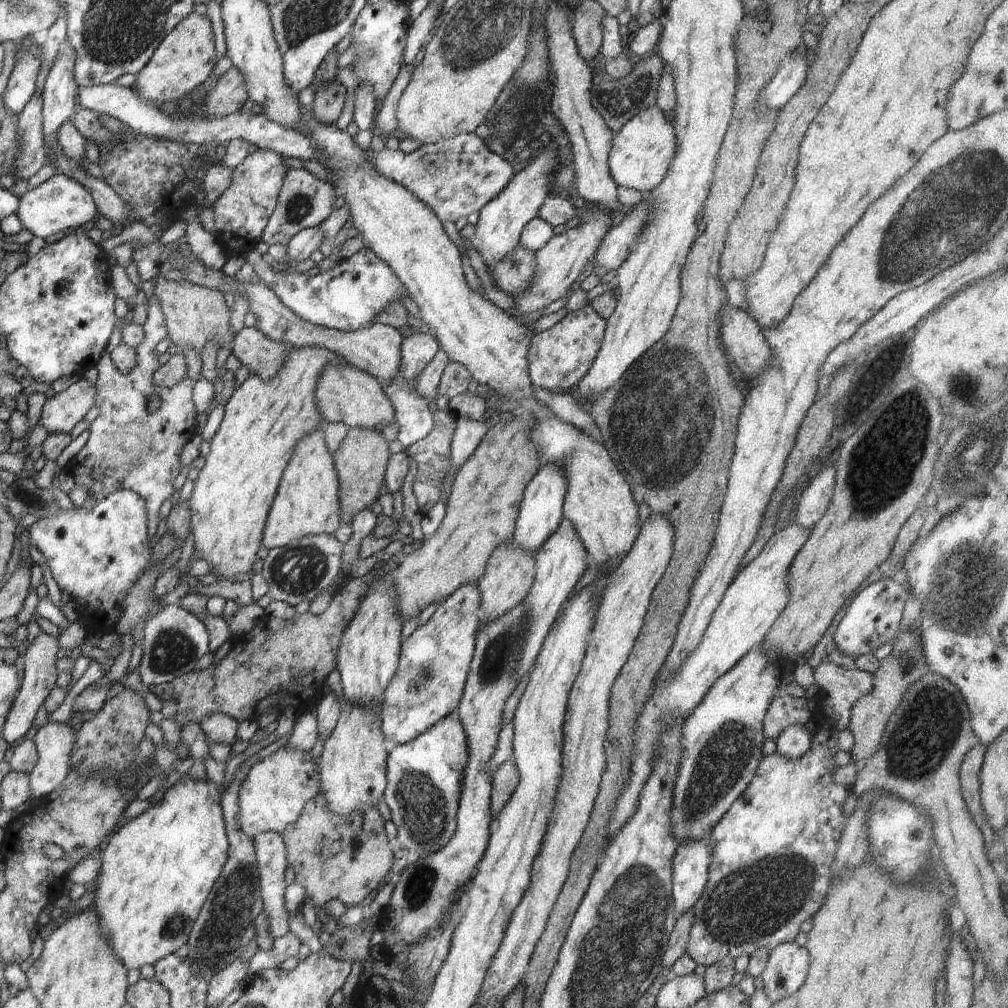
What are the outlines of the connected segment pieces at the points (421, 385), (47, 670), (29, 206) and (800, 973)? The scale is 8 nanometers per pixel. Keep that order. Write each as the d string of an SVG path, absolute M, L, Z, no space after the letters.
M442 349L438 350L421 374L415 376L412 384L407 383L407 387L413 389L418 396L427 398L429 402L436 400L437 388L448 361L448 355Z
M42 630L34 643L29 646L24 658L24 676L3 726L2 737L4 737L4 740L10 747L15 746L31 735L33 732L33 720L36 712L38 712L38 708L44 704L44 700L52 692L52 689L62 682L55 667L55 663L61 654L58 640Z
M56 172L36 188L28 189L19 198L15 214L24 229L44 239L56 232L88 228L94 225L99 217L98 208L89 191L60 172Z
M782 943L769 952L766 968L761 974L763 991L773 1002L793 995L809 973L810 955L798 943Z

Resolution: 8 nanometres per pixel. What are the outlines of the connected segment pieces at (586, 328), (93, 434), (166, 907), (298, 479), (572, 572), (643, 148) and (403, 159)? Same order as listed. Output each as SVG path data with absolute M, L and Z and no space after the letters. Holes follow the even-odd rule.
M591 305L568 313L550 329L533 334L527 352L531 383L559 393L576 386L586 376L601 347L607 320L603 319Z
M153 294L148 300L148 314L143 325L145 337L135 348L136 366L124 374L114 366L107 352L98 361L95 405L100 413L90 423L89 439L68 464L68 470L75 486L84 488L86 484L80 484L80 476L90 474L94 485L88 493L95 502L120 489L128 489L141 496L147 508L147 531L151 539L160 520L160 506L174 494L174 482L183 467L180 462L182 447L197 434L198 412L193 401L193 382L188 376L173 387L159 387L153 383L154 373L160 366L155 346L168 336L158 297ZM152 394L158 394L162 400L159 410L153 414L148 410L148 397Z
M182 777L170 783L163 798L152 805L142 814L121 824L110 838L108 846L101 852L101 867L97 876L97 894L93 902L93 908L98 913L99 925L103 928L103 933L107 934L107 941L111 944L111 949L129 969L140 969L142 965L153 965L165 956L172 953L182 952L188 942L190 931L199 917L202 905L206 902L206 897L210 894L212 887L220 876L225 862L227 861L229 840L227 839L221 796L224 785L218 785L207 777L207 779L193 780L191 777Z
M323 427L305 434L295 448L292 460L283 470L262 535L261 544L269 550L286 546L290 541L305 536L322 533L332 535L343 524L338 475L325 443Z
M566 518L559 522L554 534L551 534L546 542L539 546L535 552L535 577L530 592L523 600L527 617L529 618L529 629L525 638L521 657L517 662L517 684L521 678L535 664L536 657L541 651L543 642L556 618L557 613L567 602L576 582L582 578L582 574L589 565L589 556L585 546L582 544L574 525Z
M652 105L634 115L613 137L609 152L609 167L617 186L634 188L643 194L650 194L666 176L675 157L677 140L674 122L668 120L667 113Z
M466 133L453 136L449 139L439 140L437 143L420 145L418 149L409 154L403 151L383 149L378 152L366 149L371 157L371 166L378 174L405 186L411 193L414 193L420 200L423 200L442 221L450 220L461 224L465 218L478 212L491 198L494 198L507 185L507 181L513 177L517 167L491 152L476 133Z

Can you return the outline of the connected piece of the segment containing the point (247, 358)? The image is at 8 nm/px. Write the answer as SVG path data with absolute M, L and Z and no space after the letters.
M242 327L233 338L233 354L250 374L269 381L282 370L289 348L286 343L270 340L258 327Z

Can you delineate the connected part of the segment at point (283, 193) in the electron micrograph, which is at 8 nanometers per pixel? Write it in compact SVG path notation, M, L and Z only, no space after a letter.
M289 168L277 198L276 208L268 219L260 241L269 245L287 245L302 229L319 226L332 214L338 193L330 182L318 179L306 169Z

